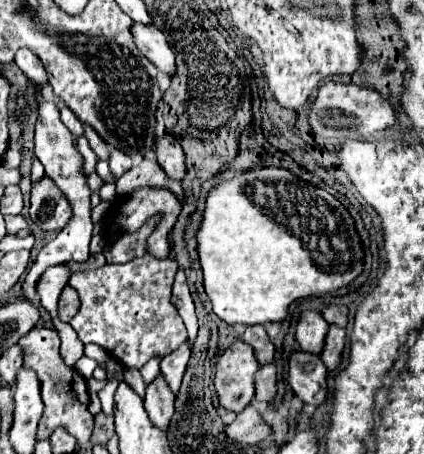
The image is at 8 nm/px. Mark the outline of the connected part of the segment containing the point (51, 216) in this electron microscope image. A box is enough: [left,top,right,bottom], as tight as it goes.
[29,176,71,230]

